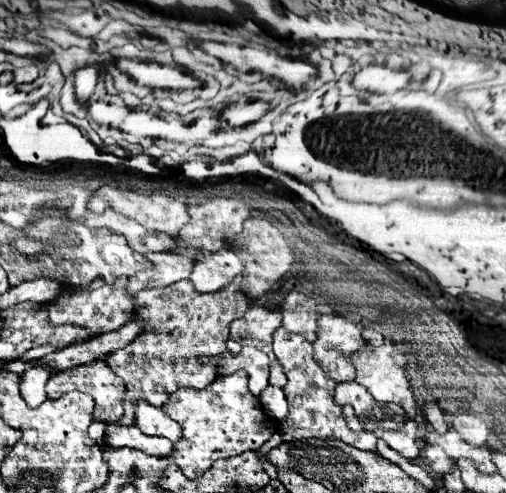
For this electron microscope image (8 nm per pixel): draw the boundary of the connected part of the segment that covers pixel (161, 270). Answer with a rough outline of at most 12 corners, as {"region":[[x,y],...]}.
{"region":[[173,252],[147,258],[151,272],[131,276],[127,292],[175,284],[189,278],[193,260]]}

